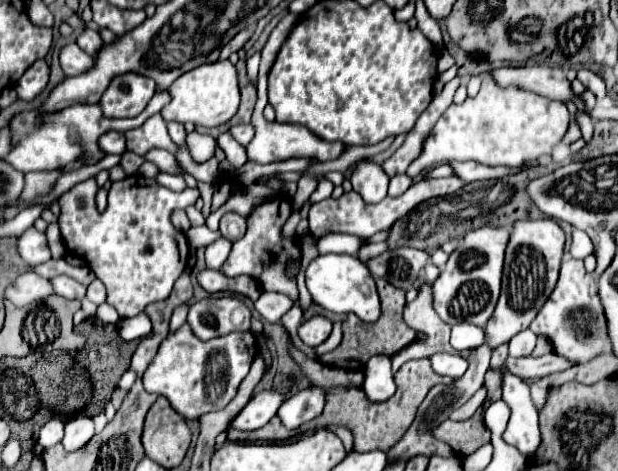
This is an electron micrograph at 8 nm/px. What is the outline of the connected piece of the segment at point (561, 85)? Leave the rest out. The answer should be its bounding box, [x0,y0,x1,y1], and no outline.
[491,65,589,113]

